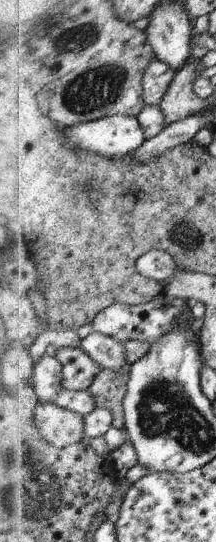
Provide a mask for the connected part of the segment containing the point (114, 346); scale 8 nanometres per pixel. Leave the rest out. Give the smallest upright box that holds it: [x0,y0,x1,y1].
[82,332,129,372]

